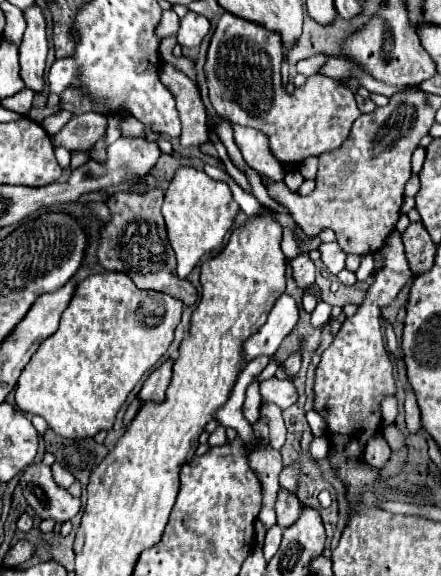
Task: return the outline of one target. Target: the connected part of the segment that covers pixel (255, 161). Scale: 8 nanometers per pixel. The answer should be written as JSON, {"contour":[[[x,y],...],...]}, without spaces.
{"contour":[[[232,124],[232,130],[234,130],[234,142],[242,152],[242,158],[260,176],[264,186],[266,180],[274,182],[284,180],[286,172],[280,166],[280,162],[272,156],[272,152],[268,152],[268,140],[266,136],[262,136],[262,132],[236,124]]]}

